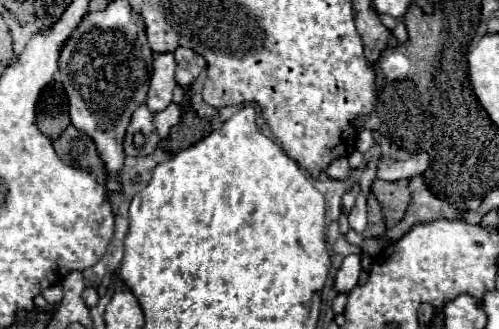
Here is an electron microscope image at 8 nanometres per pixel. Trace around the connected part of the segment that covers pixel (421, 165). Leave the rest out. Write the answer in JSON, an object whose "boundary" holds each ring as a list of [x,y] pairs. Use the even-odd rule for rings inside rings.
{"boundary":[[[418,153],[408,159],[394,159],[390,155],[382,155],[378,161],[378,177],[384,181],[398,181],[404,177],[414,177],[424,173],[430,167],[430,155]]]}

